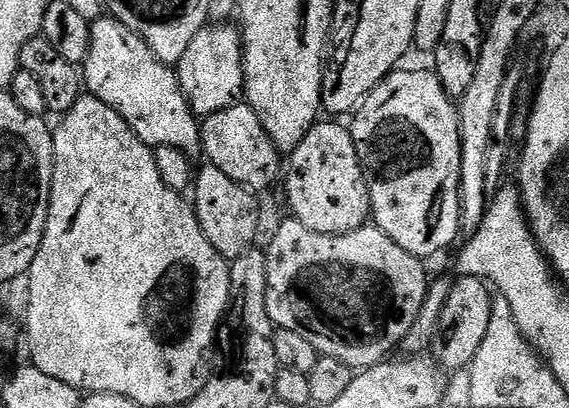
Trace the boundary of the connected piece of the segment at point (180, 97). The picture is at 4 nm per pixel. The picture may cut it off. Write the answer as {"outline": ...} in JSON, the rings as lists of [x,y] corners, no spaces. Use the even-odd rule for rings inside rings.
{"outline":[[[115,17],[92,19],[89,51],[83,63],[83,86],[103,104],[115,108],[147,145],[173,146],[189,156],[201,150],[199,118],[181,91],[176,69],[159,61],[147,43]]]}

